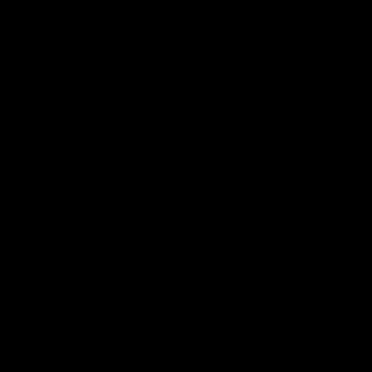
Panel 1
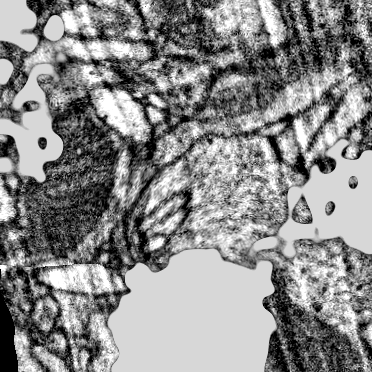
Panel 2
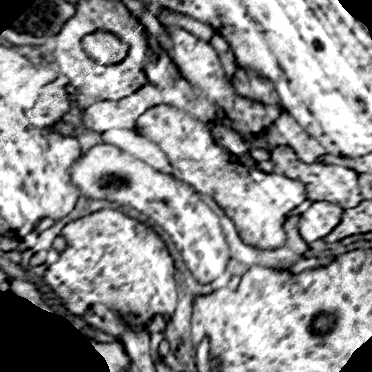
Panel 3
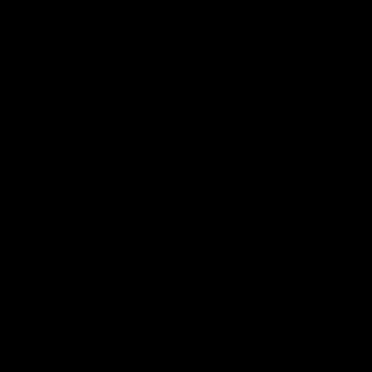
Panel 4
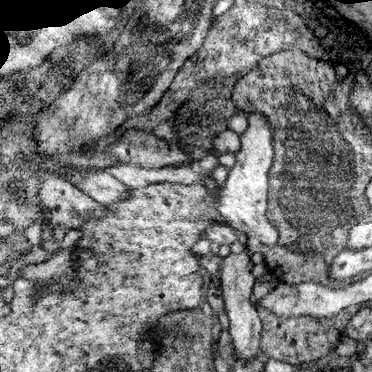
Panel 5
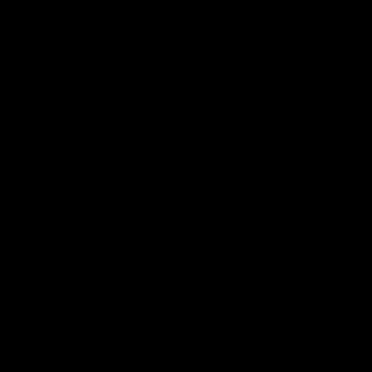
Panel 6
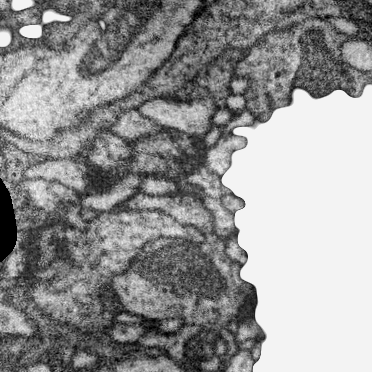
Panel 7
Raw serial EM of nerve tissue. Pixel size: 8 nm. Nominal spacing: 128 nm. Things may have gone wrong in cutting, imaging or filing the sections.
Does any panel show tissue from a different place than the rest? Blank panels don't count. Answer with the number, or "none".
3

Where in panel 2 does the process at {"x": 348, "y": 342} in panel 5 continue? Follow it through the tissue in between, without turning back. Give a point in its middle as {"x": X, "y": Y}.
{"x": 59, "y": 342}

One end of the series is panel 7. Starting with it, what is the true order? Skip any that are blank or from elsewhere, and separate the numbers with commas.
7, 5, 2

